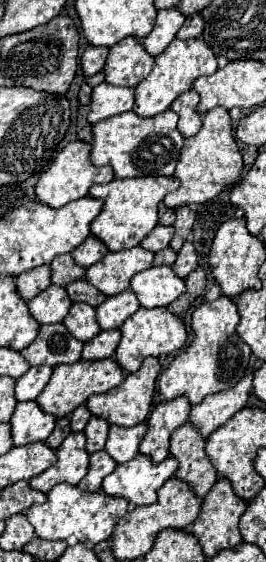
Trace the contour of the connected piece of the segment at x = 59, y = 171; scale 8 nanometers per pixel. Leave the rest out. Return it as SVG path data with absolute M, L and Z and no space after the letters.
M70 142L64 150L58 152L58 156L54 158L52 166L42 174L42 178L38 180L36 184L36 194L40 198L40 202L52 206L52 208L60 208L72 200L78 200L82 196L88 194L88 190L94 186L94 184L108 184L112 182L116 176L114 176L114 170L110 166L94 166L90 162L90 150L92 146L86 144L86 142Z

